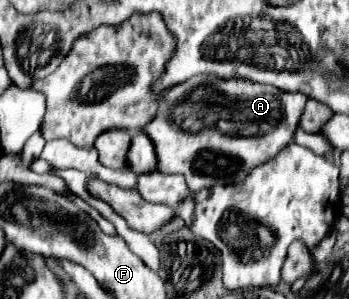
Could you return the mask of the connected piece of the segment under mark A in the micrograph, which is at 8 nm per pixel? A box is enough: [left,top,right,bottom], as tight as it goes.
[95,74,333,194]

